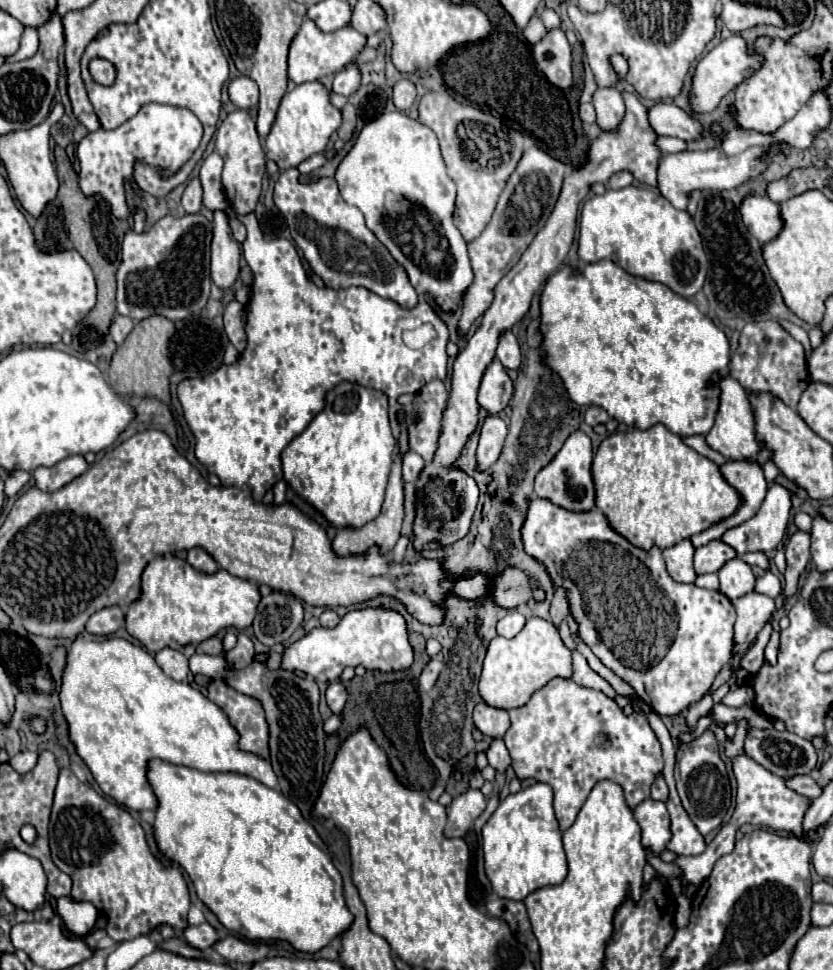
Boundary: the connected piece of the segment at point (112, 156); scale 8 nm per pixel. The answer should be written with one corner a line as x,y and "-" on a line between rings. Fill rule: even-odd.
145,104
133,118
115,130
99,128
89,132
77,145
76,155
81,162
78,183
85,194
103,196
117,218
131,214
125,198
125,180
133,178
133,162
141,158
151,166
161,166
165,172
179,170
195,152
203,136
199,118
187,108
175,108
167,104

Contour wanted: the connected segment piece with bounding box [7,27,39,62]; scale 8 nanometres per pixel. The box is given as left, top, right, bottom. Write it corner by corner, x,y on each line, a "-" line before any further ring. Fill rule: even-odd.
26,27
21,36
19,52
9,56
7,62
17,62
17,60
25,60
25,58
31,58
39,48
38,32
35,28

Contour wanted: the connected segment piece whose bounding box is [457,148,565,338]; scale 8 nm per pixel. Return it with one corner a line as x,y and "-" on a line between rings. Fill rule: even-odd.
539,148
525,150
517,170
509,178
503,194
499,196
491,222
481,232
481,236
477,236
475,240
469,242
469,256
471,256
475,280
473,280
471,288
467,288
467,292
463,294
463,300
461,300
461,318
457,322
457,334
461,338
465,338
469,334
475,318
479,318
491,306
493,290
495,290
497,282
505,276
507,264
511,262
513,254
517,252
515,244
519,242
521,248
527,248
527,244
531,244
531,240
535,238
537,230
545,226
545,222
557,202
563,174
565,174
563,162
551,158
549,154
545,154

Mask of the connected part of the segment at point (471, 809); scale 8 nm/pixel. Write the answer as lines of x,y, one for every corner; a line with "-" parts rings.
469,788
467,792
453,798
451,806
447,806
449,820
445,826
445,836
463,838
465,832
473,826
475,818
485,810
485,804
487,804
487,800
481,794
481,790
473,790
473,788

